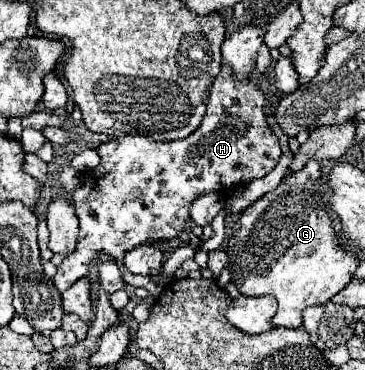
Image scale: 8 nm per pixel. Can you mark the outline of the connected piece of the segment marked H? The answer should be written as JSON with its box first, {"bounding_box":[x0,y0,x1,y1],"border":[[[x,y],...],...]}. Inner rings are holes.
{"bounding_box":[52,66,282,292],"border":[[[222,66],[222,72],[216,76],[210,88],[204,120],[198,126],[198,130],[192,132],[188,138],[176,142],[154,142],[144,136],[124,136],[102,144],[98,148],[102,162],[88,174],[84,174],[82,178],[84,184],[72,194],[76,216],[80,220],[80,234],[76,252],[72,252],[72,256],[66,256],[62,260],[56,276],[52,278],[56,290],[64,292],[78,278],[86,276],[90,260],[100,252],[106,252],[110,258],[120,262],[124,258],[124,252],[138,244],[176,238],[184,230],[184,222],[190,218],[190,204],[198,194],[204,192],[230,194],[242,182],[246,184],[266,176],[278,164],[282,152],[278,138],[274,136],[264,118],[262,106],[264,106],[264,92],[252,80],[234,82],[232,70],[228,66]]]}

